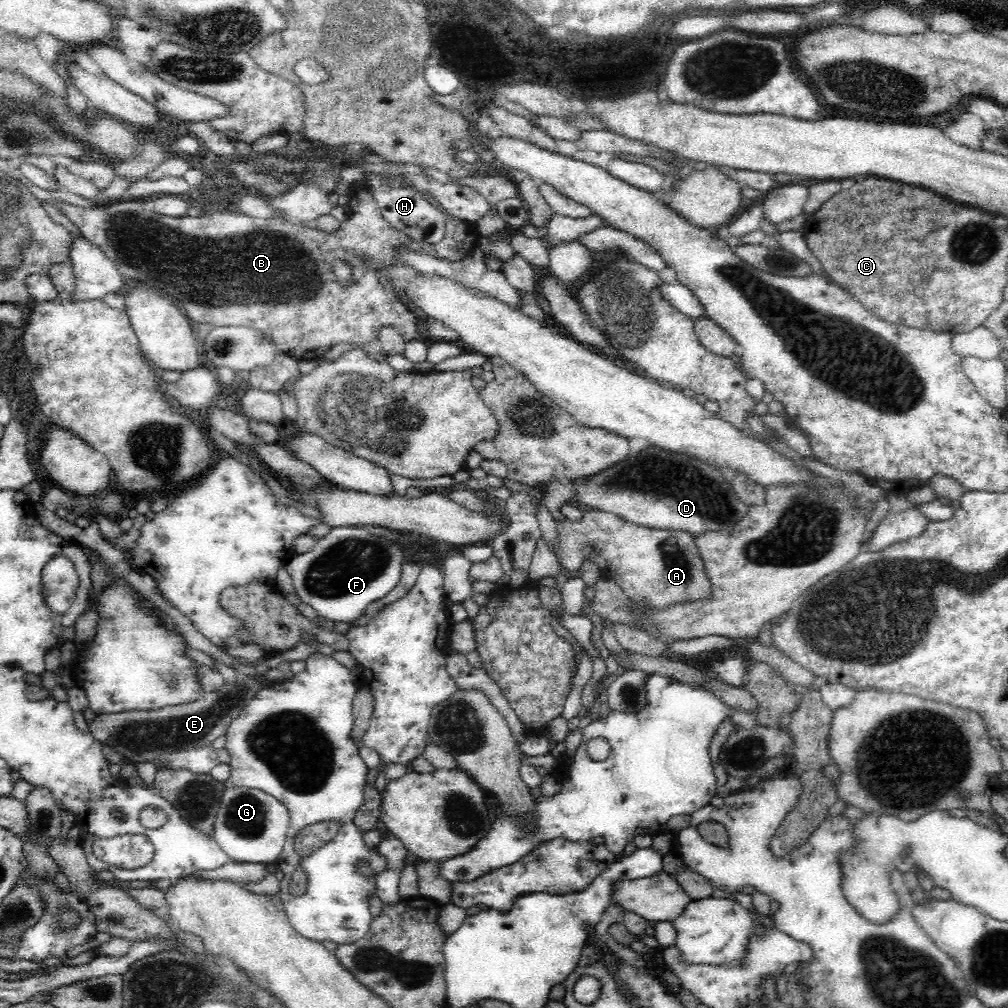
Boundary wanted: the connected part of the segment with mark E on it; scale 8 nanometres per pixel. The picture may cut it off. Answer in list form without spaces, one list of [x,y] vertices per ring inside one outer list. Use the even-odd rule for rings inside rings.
[[[237,672],[234,684],[226,682],[221,689],[206,692],[199,699],[159,709],[98,714],[87,727],[94,739],[102,745],[114,748],[126,760],[136,764],[152,762],[154,758],[164,753],[196,752],[202,746],[211,744],[218,736],[225,734],[232,719],[240,714],[240,706],[246,706],[246,702],[254,698],[257,692],[273,685],[268,679],[257,682],[255,676],[246,676]]]

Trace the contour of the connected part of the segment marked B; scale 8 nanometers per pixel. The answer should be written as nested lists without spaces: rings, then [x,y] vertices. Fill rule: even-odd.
[[[366,181],[352,185],[344,199],[347,219],[334,232],[324,232],[311,225],[289,223],[278,216],[271,219],[252,217],[235,212],[229,207],[227,209],[227,206],[199,217],[171,217],[156,210],[147,212],[142,200],[121,199],[106,208],[98,206],[88,210],[63,202],[54,204],[80,229],[84,239],[98,245],[114,262],[124,280],[138,280],[142,282],[142,286],[150,284],[150,292],[172,296],[176,305],[194,325],[212,323],[216,327],[252,328],[273,343],[280,353],[299,360],[319,359],[332,346],[351,342],[357,344],[373,361],[382,362],[387,357],[377,337],[382,327],[395,328],[407,341],[420,338],[420,316],[416,316],[404,304],[400,294],[396,294],[394,281],[390,277],[390,272],[398,264],[396,250],[402,248],[425,252],[437,259],[458,262],[466,259],[483,240],[477,223],[461,221],[444,212],[445,236],[442,241],[435,244],[412,241],[382,216],[376,204],[375,193]],[[334,259],[354,264],[354,282],[350,286],[342,286],[332,274],[330,263]]]

